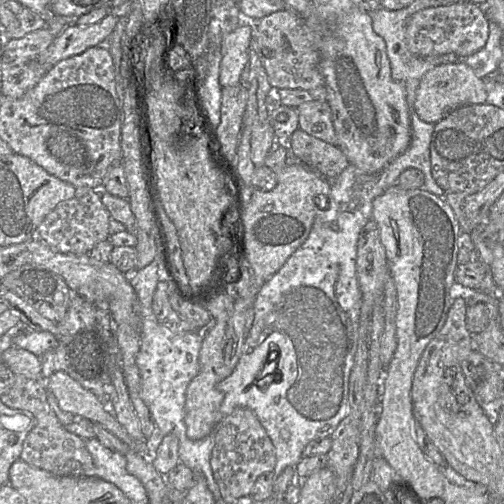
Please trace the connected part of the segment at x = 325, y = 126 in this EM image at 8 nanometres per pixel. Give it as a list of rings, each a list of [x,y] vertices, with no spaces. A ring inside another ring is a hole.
[[[326,100],[305,102],[297,109],[300,129],[326,143],[337,146],[331,108]]]

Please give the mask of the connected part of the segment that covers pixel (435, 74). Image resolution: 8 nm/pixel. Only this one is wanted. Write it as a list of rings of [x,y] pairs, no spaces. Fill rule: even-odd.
[[[464,61],[442,64],[429,70],[420,80],[416,91],[414,109],[425,122],[436,124],[453,110],[471,104],[486,103],[485,81],[476,76]]]

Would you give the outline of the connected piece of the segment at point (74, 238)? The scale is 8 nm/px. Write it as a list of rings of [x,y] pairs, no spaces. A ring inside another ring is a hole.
[[[77,187],[72,199],[59,203],[36,229],[36,237],[61,253],[88,254],[99,242],[109,238],[110,213],[103,205],[98,190],[89,187]]]

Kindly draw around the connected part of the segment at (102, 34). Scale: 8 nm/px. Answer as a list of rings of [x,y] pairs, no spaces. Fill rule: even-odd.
[[[108,14],[93,25],[72,24],[65,28],[47,49],[47,70],[64,59],[79,55],[91,47],[104,44],[113,32],[118,19],[116,16]]]

